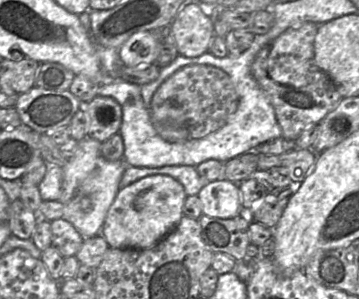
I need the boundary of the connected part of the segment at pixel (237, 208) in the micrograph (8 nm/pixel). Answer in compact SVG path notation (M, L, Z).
M217 180L205 185L197 195L202 203L203 215L230 219L244 214L238 184Z

